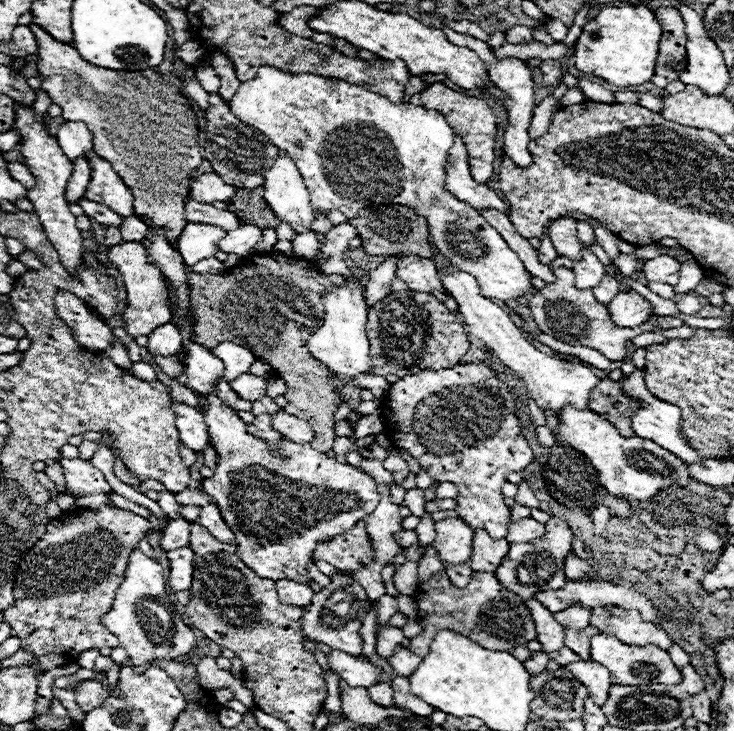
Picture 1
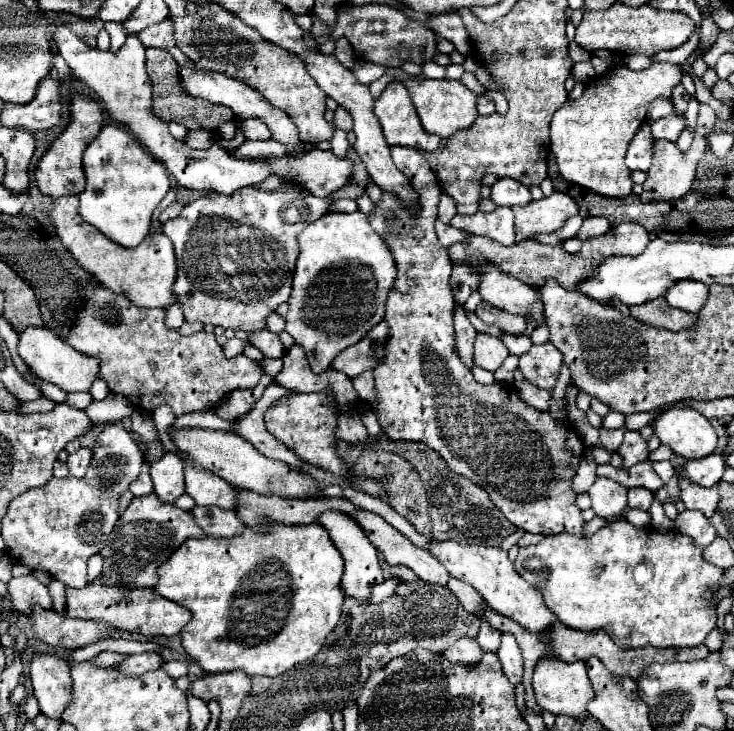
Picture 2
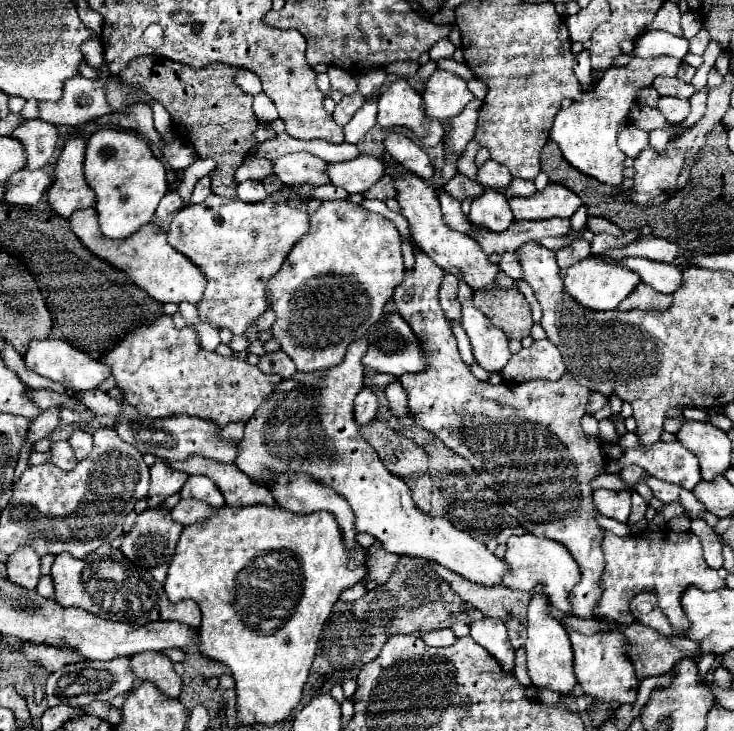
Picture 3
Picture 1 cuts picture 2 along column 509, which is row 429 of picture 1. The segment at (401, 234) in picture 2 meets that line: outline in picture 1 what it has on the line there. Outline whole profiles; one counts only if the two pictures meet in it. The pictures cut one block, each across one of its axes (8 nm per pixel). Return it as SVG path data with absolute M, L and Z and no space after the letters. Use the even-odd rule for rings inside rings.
M456 364L454 368L446 370L426 368L418 374L410 374L394 382L390 392L382 398L382 406L382 418L390 442L396 448L410 452L432 480L452 482L458 486L458 496L454 498L458 502L458 516L466 520L466 524L470 524L474 530L482 528L496 540L506 538L510 508L504 504L502 486L506 484L506 476L510 472L524 470L534 460L534 454L520 432L510 388L500 382L484 364ZM494 394L502 396L502 400L496 402Z

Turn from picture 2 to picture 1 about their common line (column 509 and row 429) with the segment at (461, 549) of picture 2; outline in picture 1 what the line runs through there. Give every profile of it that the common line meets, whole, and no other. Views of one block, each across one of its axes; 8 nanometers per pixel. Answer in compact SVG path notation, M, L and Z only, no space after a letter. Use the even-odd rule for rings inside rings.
M564 406L562 414L558 416L558 436L562 446L576 448L582 452L588 462L598 472L600 484L614 496L620 498L634 498L640 502L650 502L658 490L670 484L686 484L688 470L674 454L664 450L662 446L654 444L652 440L632 436L624 438L618 434L618 428L610 424L606 418L592 410L578 410L574 406Z

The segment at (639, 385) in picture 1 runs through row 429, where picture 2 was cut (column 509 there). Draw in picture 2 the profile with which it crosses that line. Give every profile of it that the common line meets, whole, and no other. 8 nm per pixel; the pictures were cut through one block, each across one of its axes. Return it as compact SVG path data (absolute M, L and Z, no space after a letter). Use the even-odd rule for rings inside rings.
M504 632L500 648L496 654L500 658L502 670L508 676L508 680L512 684L518 684L522 680L522 654L520 654L520 648L516 644L516 638L512 634Z

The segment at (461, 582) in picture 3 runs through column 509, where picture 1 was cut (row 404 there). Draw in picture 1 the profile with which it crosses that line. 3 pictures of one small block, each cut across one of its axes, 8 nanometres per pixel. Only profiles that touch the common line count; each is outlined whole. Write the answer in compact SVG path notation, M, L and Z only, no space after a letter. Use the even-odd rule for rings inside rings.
M610 378L600 380L598 386L590 392L588 408L606 416L606 420L610 420L610 424L614 424L618 432L622 432L622 436L634 436L634 430L630 428L630 416L634 406L636 404L624 396L620 382Z

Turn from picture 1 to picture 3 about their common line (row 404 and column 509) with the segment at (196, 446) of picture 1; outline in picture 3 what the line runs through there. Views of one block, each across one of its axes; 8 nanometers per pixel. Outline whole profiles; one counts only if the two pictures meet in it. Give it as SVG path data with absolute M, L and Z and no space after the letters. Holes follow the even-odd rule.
M488 160L484 166L480 166L478 170L478 182L486 188L486 190L494 190L494 192L504 192L506 188L510 188L512 184L512 174L510 170L506 170L506 166L500 166L492 160Z

